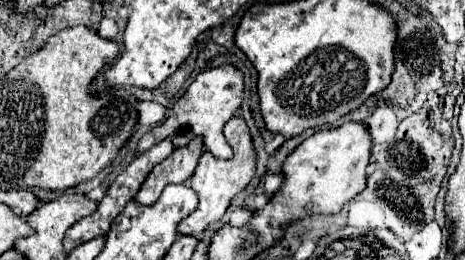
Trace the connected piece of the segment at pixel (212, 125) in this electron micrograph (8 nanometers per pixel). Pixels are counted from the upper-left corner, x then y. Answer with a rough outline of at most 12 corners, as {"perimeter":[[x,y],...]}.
{"perimeter":[[204,70],[172,114],[138,142],[138,154],[168,136],[230,158],[222,130],[244,102],[244,74]]}

